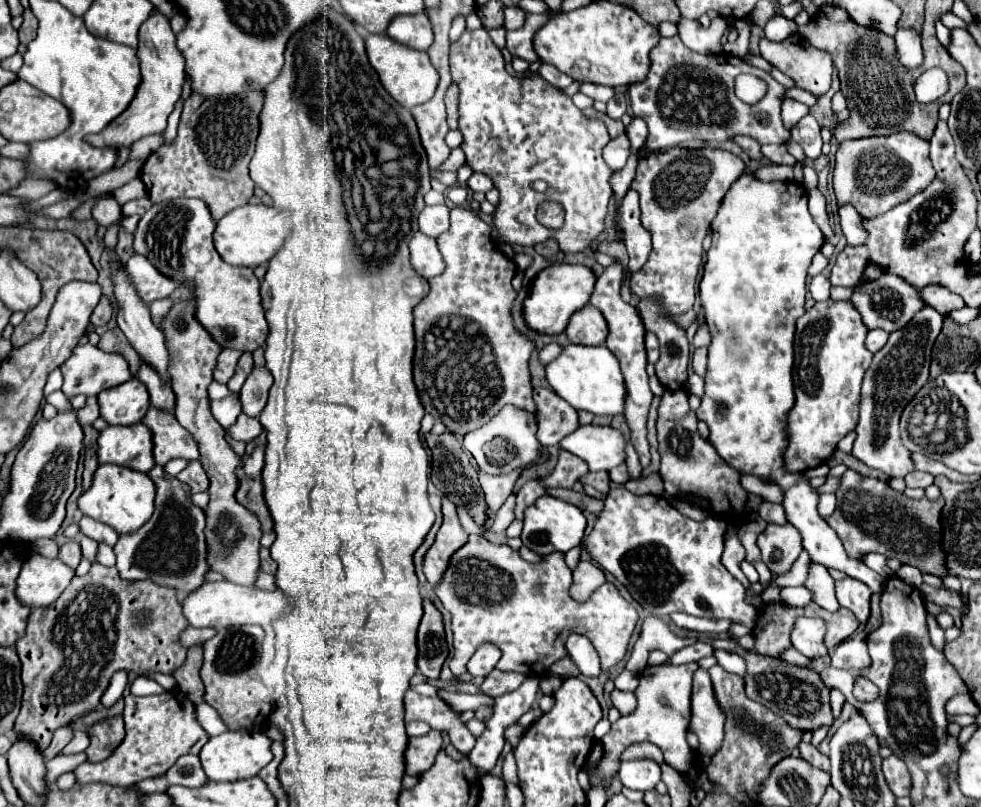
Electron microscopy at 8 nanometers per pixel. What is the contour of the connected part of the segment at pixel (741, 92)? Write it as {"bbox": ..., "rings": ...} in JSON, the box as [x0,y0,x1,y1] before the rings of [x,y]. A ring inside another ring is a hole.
{"bbox":[735,74,766,104],"rings":[[[740,74],[735,80],[735,94],[747,104],[755,104],[757,100],[761,100],[766,90],[765,82],[751,74]]]}

